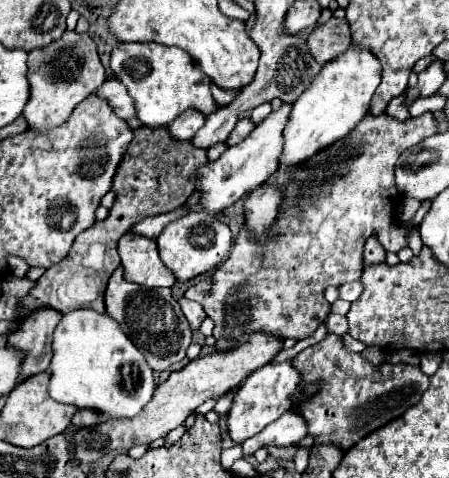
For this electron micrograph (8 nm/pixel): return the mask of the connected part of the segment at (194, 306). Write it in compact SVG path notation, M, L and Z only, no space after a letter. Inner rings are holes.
M182 297L178 303L180 303L180 307L182 307L182 311L184 311L184 315L186 315L190 327L192 327L192 329L198 329L200 323L202 323L202 319L206 317L204 309L200 307L200 303L190 301L190 299L186 299L186 297Z

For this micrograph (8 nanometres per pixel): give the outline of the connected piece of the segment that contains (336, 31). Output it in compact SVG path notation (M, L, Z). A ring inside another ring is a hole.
M332 17L324 25L314 27L314 31L308 35L306 45L312 57L322 65L328 59L340 55L340 51L344 51L350 45L350 41L352 41L352 33L348 21Z

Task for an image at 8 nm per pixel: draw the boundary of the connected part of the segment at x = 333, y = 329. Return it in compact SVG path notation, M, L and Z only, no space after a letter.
M330 313L330 315L326 317L326 329L328 329L328 333L344 335L344 333L346 333L346 327L348 327L348 323L346 323L346 317L344 317L344 315Z

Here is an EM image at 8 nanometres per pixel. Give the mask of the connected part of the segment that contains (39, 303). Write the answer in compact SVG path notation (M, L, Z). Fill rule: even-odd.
M140 127L140 129L134 129L132 133L134 137L112 181L112 191L116 193L116 201L108 217L104 221L96 221L88 231L80 233L76 237L76 243L72 245L72 251L66 255L66 259L62 259L56 267L50 267L38 279L36 287L26 297L22 297L20 301L24 307L22 317L26 317L30 311L40 309L44 305L58 309L60 313L68 313L78 307L90 307L94 311L104 313L106 283L112 271L120 265L120 255L116 249L118 239L140 219L148 215L172 211L196 191L196 183L198 183L196 173L198 169L208 165L208 157L204 149L194 147L190 141L172 139L166 127L160 127L156 131L144 131L144 127ZM70 287L74 289L74 295L70 295ZM80 293L82 297L90 297L90 299L80 303Z

